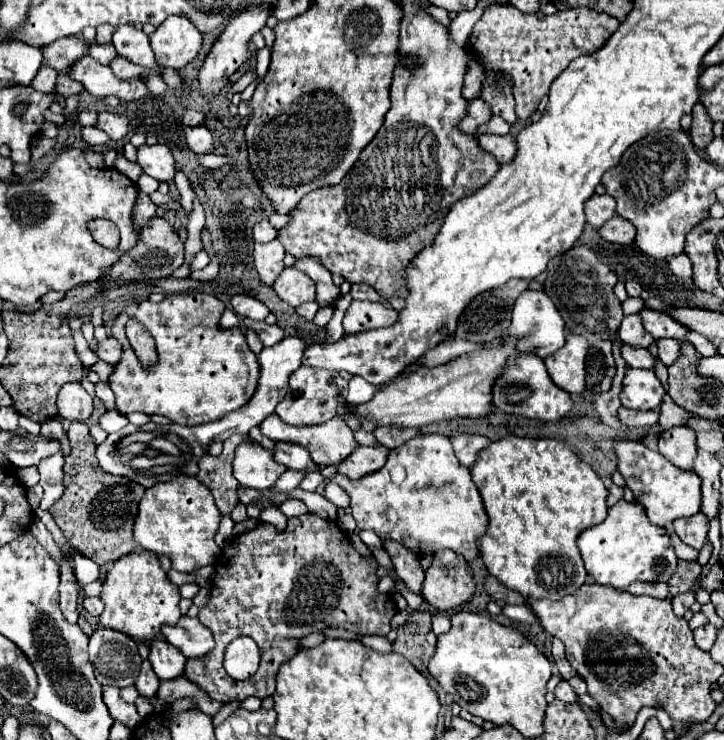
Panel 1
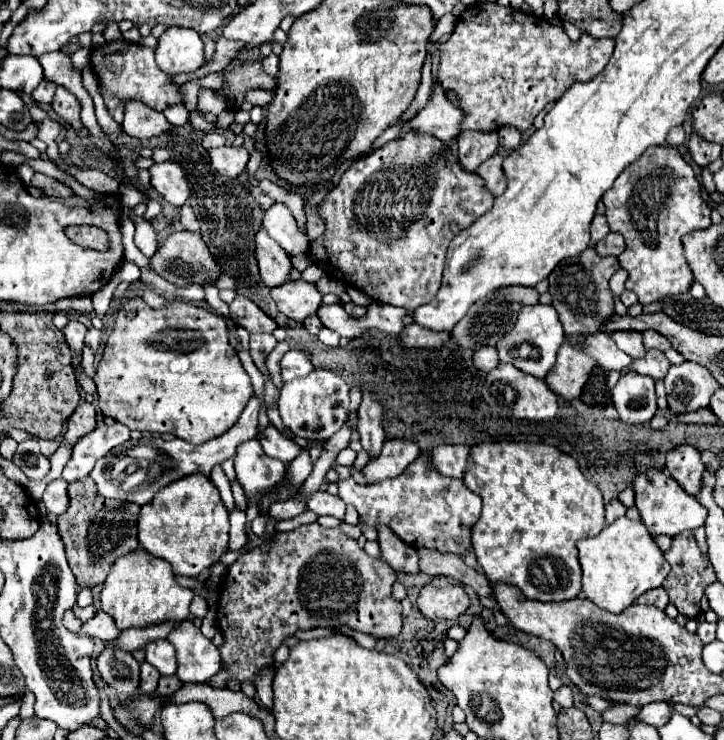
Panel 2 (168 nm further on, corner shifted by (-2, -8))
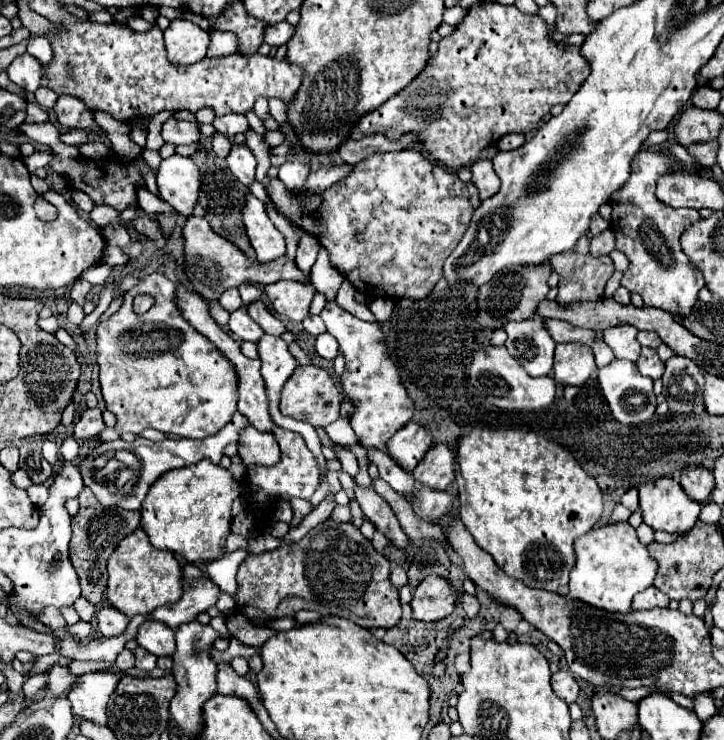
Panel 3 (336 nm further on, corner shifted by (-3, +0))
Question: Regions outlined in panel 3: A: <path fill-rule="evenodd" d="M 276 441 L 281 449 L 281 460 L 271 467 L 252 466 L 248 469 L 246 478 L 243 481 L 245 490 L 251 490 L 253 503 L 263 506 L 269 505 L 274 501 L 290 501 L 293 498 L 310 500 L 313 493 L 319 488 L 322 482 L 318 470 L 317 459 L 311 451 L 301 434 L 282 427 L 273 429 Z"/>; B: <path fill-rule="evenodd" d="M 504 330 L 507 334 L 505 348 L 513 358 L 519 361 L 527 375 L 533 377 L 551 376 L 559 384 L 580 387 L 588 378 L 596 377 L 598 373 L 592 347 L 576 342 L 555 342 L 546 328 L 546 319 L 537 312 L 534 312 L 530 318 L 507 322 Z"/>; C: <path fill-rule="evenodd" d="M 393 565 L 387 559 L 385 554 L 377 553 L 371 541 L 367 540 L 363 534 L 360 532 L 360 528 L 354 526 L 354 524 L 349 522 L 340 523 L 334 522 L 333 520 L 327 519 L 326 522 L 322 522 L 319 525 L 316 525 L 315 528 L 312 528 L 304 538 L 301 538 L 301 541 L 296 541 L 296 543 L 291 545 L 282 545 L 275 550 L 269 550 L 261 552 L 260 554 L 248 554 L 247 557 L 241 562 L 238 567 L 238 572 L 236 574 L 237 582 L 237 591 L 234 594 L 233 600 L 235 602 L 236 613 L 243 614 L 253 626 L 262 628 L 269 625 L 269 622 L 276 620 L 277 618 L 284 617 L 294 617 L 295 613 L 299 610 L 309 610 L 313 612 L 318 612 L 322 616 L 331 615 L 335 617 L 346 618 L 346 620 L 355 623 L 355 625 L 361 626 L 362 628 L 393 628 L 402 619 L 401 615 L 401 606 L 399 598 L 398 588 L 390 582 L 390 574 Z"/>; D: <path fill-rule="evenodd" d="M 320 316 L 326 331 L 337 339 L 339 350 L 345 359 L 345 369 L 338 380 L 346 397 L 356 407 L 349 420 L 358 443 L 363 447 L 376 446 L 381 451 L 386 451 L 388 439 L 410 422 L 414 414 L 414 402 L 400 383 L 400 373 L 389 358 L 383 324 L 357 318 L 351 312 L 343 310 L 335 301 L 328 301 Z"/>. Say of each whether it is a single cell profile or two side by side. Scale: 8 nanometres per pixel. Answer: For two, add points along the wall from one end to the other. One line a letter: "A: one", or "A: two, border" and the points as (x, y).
A: one
B: two, border (557, 342), (553, 354), (551, 375)
C: one
D: one

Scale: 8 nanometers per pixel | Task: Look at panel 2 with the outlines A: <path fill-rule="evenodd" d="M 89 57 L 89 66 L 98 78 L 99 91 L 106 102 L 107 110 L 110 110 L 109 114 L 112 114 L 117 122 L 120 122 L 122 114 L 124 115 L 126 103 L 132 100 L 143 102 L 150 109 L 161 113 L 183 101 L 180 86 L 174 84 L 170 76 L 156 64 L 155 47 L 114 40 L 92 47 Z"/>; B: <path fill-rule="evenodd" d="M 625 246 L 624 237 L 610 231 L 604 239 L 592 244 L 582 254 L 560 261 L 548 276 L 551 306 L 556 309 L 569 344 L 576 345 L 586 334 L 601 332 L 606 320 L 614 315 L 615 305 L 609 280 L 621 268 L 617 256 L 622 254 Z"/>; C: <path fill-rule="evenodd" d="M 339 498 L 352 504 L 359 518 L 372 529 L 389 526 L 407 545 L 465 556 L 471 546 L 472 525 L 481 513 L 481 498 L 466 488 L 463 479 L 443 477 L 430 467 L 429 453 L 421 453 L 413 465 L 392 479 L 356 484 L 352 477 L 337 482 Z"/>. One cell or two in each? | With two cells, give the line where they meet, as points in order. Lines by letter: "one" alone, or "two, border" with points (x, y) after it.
A: one
B: two, border (592, 246), (600, 255), (616, 257)
C: one

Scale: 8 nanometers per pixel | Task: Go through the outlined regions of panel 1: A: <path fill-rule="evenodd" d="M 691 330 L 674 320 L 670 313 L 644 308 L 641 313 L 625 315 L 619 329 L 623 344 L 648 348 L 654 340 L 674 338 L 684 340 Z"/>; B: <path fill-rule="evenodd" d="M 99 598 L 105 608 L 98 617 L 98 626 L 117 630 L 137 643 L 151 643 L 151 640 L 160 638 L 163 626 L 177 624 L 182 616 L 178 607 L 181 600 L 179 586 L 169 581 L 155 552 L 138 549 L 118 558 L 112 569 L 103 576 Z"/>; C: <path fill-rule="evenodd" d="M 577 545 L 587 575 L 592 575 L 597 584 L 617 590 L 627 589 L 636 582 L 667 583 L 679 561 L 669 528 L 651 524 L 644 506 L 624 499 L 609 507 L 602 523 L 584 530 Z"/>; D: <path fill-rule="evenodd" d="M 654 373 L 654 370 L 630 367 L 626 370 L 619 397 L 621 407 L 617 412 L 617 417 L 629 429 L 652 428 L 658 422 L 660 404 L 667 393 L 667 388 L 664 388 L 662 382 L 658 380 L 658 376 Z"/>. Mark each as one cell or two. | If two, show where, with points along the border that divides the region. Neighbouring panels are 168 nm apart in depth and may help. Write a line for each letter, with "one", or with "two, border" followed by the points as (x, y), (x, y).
A: two, border (641, 313), (643, 327), (655, 339)
B: one
C: one
D: two, border (621, 406), (624, 405), (638, 410), (658, 411)

